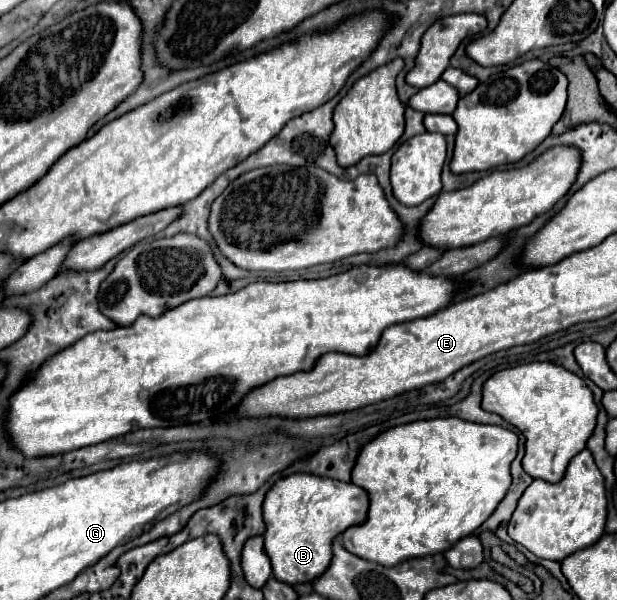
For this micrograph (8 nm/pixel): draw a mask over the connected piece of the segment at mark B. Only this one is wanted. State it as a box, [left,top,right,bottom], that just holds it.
[264,474,368,584]

